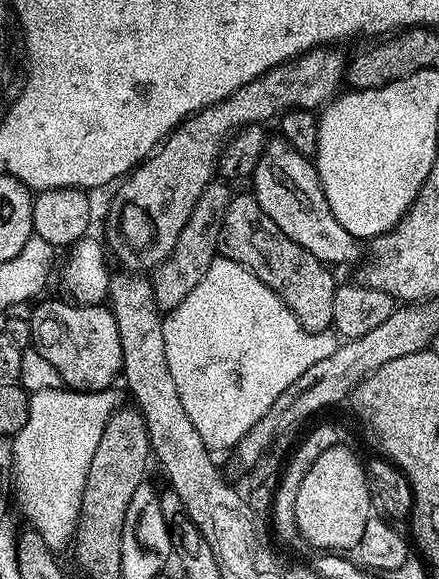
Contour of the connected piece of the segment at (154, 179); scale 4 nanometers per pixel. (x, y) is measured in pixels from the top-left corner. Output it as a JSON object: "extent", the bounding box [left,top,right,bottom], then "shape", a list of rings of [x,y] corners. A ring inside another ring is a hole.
{"extent":[106,48,346,272],"shape":[[[336,48],[308,50],[299,58],[292,58],[250,80],[250,84],[238,88],[230,97],[212,106],[203,106],[180,123],[155,152],[115,187],[116,195],[108,210],[106,242],[117,260],[126,265],[123,267],[144,272],[170,256],[174,244],[178,244],[178,232],[186,228],[186,220],[190,220],[190,212],[198,204],[198,196],[217,177],[220,155],[242,127],[268,124],[271,118],[272,121],[279,119],[287,110],[316,112],[337,97],[346,69],[345,55],[338,51]]]}

